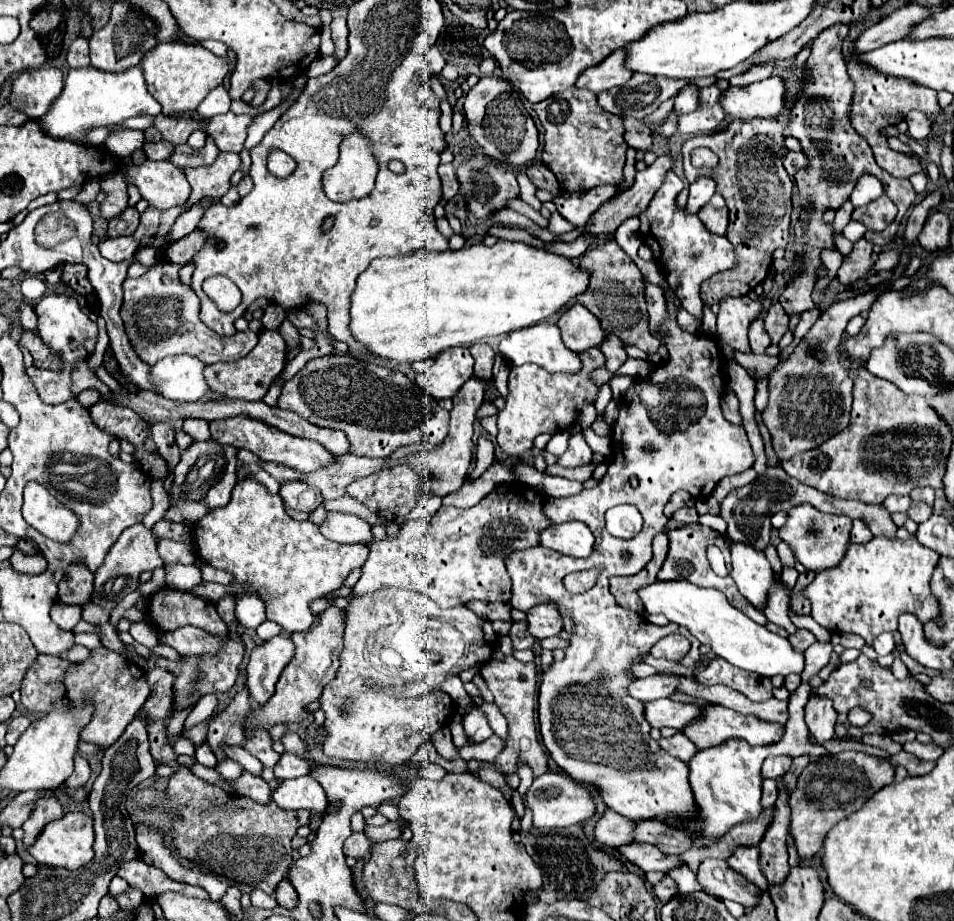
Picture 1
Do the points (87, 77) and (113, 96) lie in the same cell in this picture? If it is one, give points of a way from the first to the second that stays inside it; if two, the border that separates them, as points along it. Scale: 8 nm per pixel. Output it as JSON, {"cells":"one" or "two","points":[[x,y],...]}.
{"cells":"one","points":[[97,81]]}

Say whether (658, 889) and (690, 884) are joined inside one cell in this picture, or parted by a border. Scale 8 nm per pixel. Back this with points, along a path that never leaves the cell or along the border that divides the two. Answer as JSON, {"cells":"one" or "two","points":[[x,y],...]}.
{"cells":"two","points":[[666,874],[669,878],[672,878],[677,883],[678,893]]}

